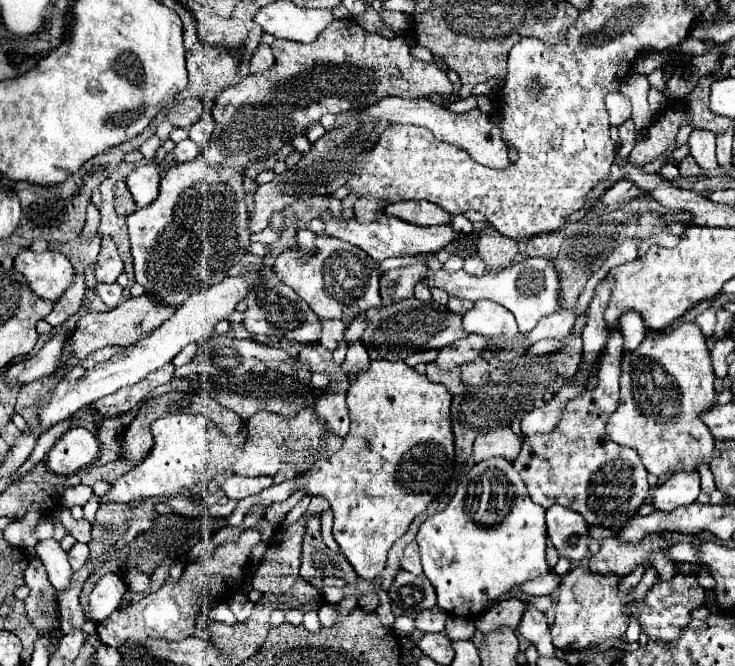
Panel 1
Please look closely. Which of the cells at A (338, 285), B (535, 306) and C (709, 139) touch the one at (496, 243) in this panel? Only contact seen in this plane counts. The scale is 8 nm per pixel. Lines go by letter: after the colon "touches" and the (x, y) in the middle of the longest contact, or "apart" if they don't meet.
A: apart
B: touches (500, 269)
C: apart

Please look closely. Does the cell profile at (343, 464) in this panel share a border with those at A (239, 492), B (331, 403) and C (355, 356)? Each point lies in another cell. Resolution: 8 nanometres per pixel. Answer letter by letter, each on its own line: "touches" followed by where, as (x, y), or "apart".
A: touches (256, 493)
B: touches (347, 412)
C: touches (365, 370)

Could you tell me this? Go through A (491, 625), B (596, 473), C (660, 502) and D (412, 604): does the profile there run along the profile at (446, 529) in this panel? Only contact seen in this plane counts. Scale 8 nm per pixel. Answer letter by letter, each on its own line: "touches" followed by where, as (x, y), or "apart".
A: touches (516, 597)
B: touches (526, 488)
C: apart
D: touches (433, 587)

